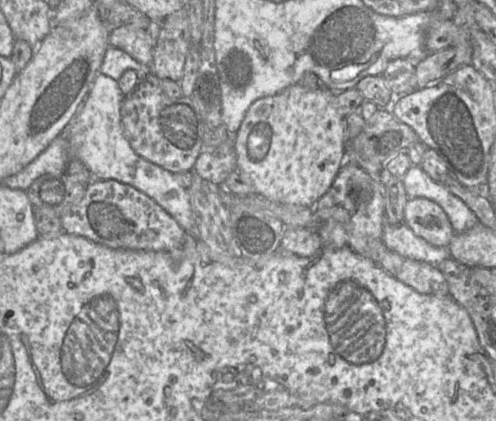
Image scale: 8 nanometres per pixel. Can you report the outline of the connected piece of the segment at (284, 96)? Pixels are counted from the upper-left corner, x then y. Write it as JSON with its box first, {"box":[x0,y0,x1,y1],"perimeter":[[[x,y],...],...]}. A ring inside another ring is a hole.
{"box":[234,83,344,208],"perimeter":[[[296,83],[275,95],[259,98],[248,108],[234,137],[236,170],[251,180],[256,194],[281,204],[313,208],[344,163],[343,118],[336,109],[334,93],[328,89],[309,89]]]}

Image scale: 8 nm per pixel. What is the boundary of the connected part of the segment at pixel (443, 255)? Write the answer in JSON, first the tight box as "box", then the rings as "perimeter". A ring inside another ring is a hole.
{"box":[382,222,451,266],"perimeter":[[[385,222],[382,240],[389,250],[405,258],[427,262],[433,266],[451,258],[447,247],[436,247],[429,244],[415,235],[405,223],[390,225]]]}

